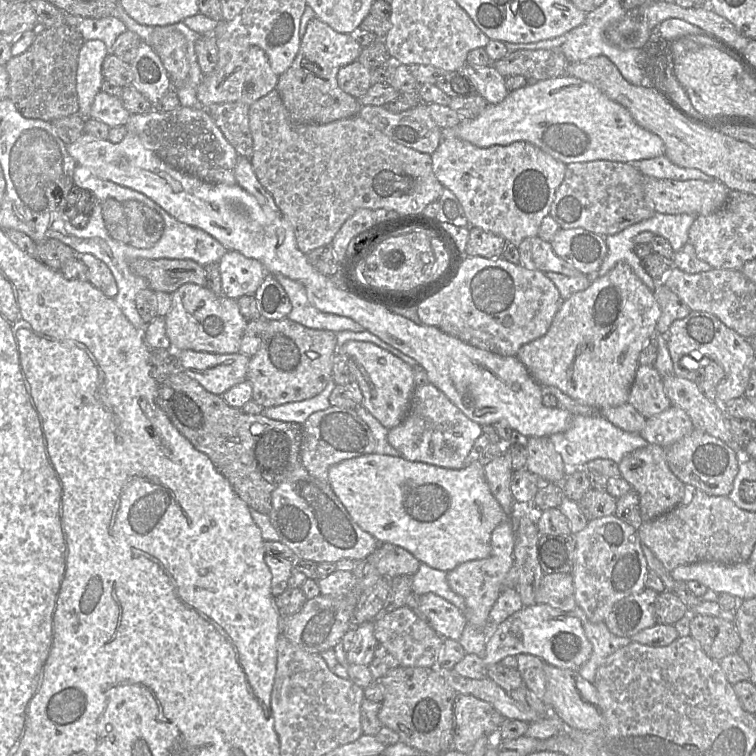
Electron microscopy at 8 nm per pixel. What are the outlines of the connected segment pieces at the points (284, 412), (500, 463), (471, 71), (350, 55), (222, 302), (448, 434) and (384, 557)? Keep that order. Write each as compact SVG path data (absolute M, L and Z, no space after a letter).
M331 379L318 395L302 401L264 408L263 415L273 420L304 424L312 413L330 407L329 396L335 385L334 380Z
M508 452L484 462L484 474L492 495L503 511L510 516L513 512L514 498L511 492L511 478L514 473Z
M465 63L457 71L466 75L474 83L477 92L489 105L499 104L509 93L505 83L506 78L492 64L482 67Z
M317 17L308 22L299 51L291 66L279 76L276 86L293 121L327 124L358 115L362 107L359 100L339 87L337 74L340 68L356 61L362 49L353 34L339 33Z
M187 283L171 293L172 304L165 316L166 333L175 351L194 350L213 354L239 353L241 339L248 321L241 314L237 299L216 295L205 285Z
M428 383L423 386L416 386L406 417L399 425L388 430L387 440L400 453L400 456L406 460L423 462L443 468L461 469L465 467L465 459L474 442L482 433L480 424L470 420L443 392L431 383Z
M390 543L380 544L366 558L383 577L390 579L401 575L413 576L420 565L420 561L409 551Z

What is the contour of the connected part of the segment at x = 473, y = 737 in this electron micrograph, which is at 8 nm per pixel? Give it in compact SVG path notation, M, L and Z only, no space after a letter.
M457 693L452 748L468 754L480 737L498 730L502 719L490 703L473 695Z

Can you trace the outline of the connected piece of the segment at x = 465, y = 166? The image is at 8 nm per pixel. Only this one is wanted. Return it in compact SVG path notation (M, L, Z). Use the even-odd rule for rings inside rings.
M458 138L443 139L431 159L436 178L457 197L469 227L501 236L517 247L524 239L538 235L567 168L562 161L526 141L480 148Z

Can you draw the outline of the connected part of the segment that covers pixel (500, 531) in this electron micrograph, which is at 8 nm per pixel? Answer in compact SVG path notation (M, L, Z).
M509 519L500 523L491 534L491 552L484 559L471 560L458 565L453 570L447 572L447 582L450 588L464 598L465 610L463 611L467 623L477 629L484 629L489 622L489 613L497 601L500 593L505 587L513 587L513 575L511 568L513 566L514 532Z

